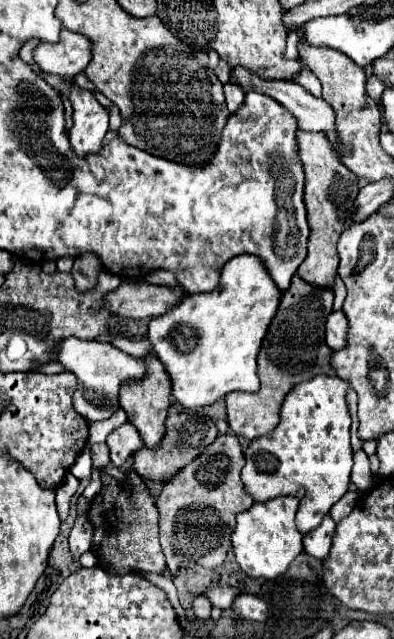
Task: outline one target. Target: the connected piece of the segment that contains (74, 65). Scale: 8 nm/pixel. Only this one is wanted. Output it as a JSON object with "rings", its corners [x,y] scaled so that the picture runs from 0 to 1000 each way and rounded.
{"rings":[[[157,44],[152,63],[142,69],[96,69],[81,85],[86,97],[117,116],[183,122],[203,116],[228,97],[228,75],[234,69],[223,59]]]}

